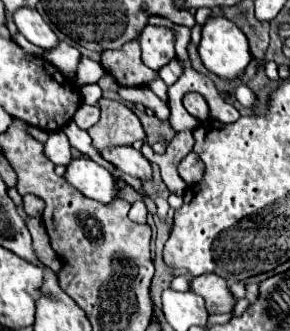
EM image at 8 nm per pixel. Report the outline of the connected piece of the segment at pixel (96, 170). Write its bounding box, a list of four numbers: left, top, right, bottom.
[65,156,117,204]

